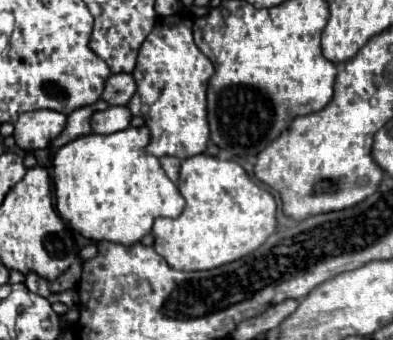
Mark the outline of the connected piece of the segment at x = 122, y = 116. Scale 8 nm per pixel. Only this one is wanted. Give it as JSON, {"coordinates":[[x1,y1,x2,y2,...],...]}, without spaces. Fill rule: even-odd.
{"coordinates":[[109,107,105,111,97,111,91,119,93,133,117,133,127,129,131,123,131,113,127,107]]}

